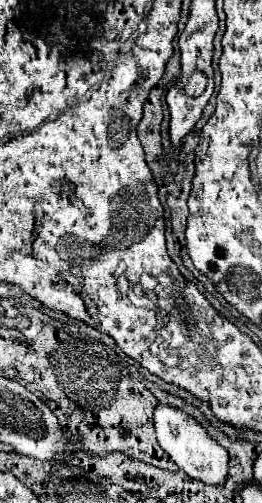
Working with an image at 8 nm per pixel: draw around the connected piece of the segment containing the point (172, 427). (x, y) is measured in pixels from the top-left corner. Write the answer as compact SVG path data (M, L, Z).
M156 406L154 410L154 428L160 448L170 456L170 460L184 470L190 478L200 480L204 484L224 484L228 476L228 452L212 440L206 430L182 410L170 406Z

